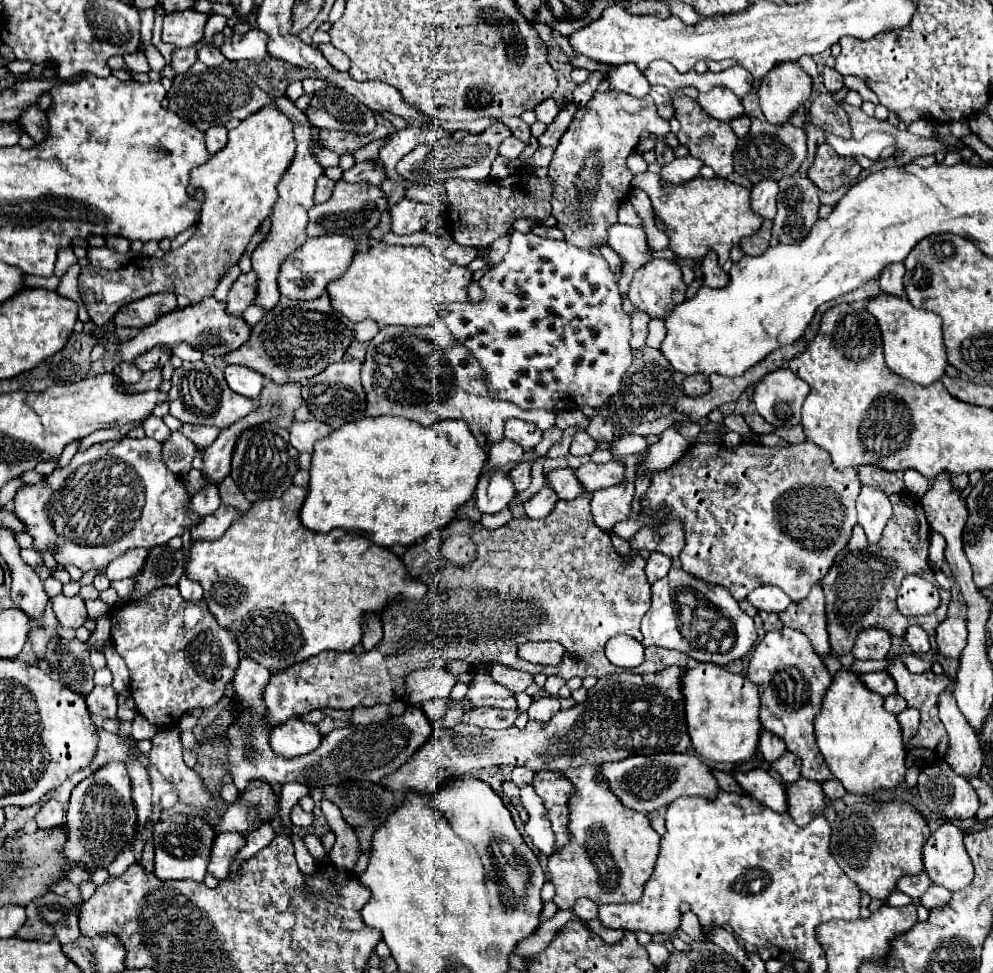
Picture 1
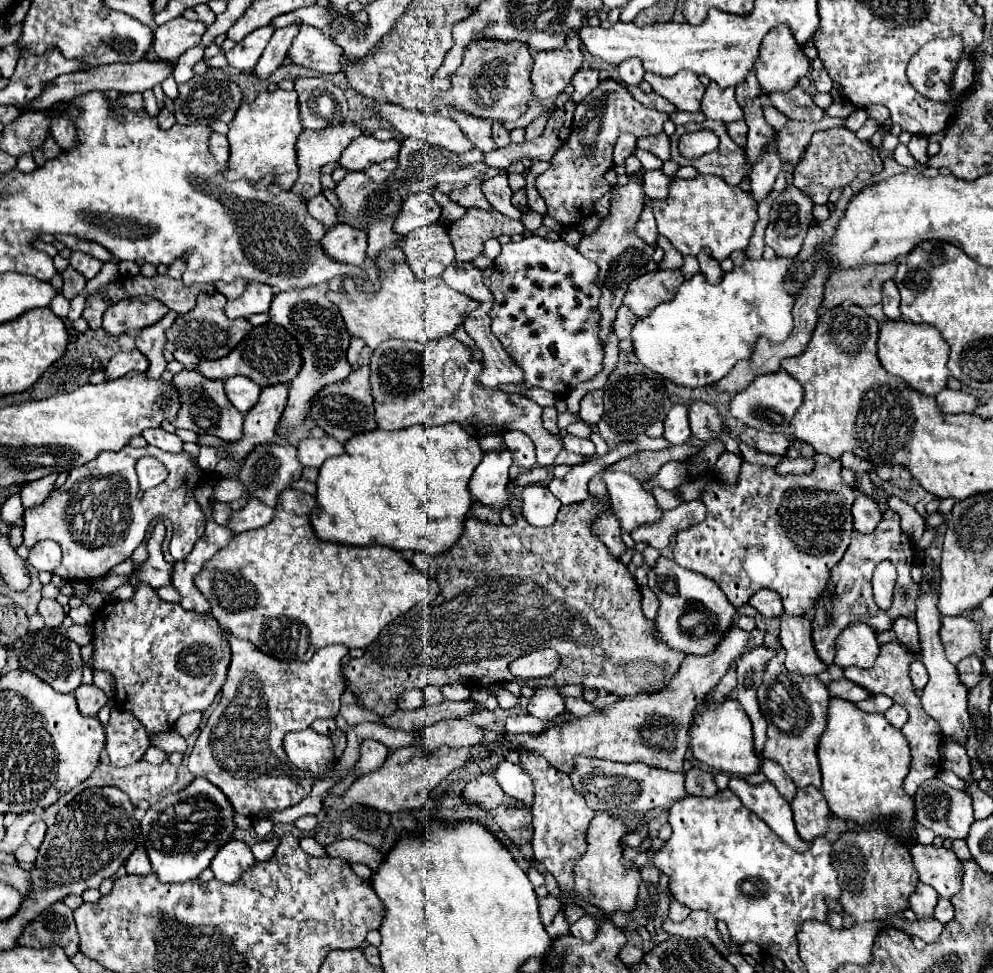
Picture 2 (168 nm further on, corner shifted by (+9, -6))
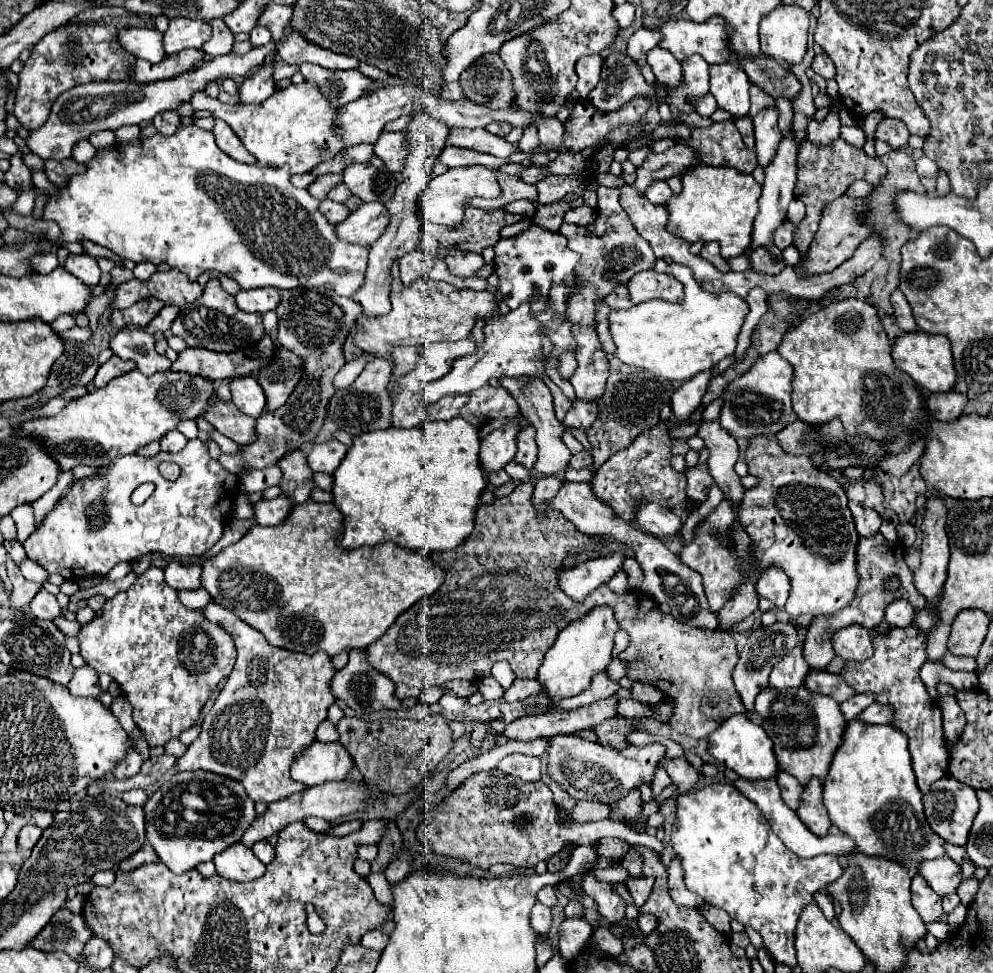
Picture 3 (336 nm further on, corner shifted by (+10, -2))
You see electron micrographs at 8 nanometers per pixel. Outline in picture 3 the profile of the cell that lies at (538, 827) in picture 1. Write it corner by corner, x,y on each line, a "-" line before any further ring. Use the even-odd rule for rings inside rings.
508,754
498,768
502,772
508,772
512,776
522,778
524,782
540,780
540,758
536,756
526,756
526,754

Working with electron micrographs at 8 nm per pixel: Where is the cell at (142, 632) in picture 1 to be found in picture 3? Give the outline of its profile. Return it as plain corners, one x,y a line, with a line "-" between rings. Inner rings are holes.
148,568
126,592
106,600
92,622
82,626
78,642
80,656
86,664
100,674
112,676
120,684
120,690
134,706
134,720
150,746
164,746
168,740
178,738
180,732
190,728
198,720
202,706
212,696
218,682
232,672
236,660
232,636
210,622
202,612
188,610
180,602
176,590
164,582
164,570
160,568

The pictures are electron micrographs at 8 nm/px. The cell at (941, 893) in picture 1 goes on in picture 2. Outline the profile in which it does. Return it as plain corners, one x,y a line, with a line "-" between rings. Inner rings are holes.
939,898
933,916
935,916
939,922
947,924
947,922
953,918
953,904
951,904
949,900
945,900
945,898

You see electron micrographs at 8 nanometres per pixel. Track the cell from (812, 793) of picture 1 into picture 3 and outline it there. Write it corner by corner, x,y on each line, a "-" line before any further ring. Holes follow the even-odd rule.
812,778
802,794
802,804
798,808
798,818
816,834
826,836
830,828
828,812
822,802
822,782
818,778

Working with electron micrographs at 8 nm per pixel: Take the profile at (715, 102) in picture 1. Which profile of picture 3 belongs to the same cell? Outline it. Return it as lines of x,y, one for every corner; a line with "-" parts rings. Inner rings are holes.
724,62
710,66
710,94
716,98
722,110
728,110
736,118
746,116
750,110
748,88
750,80
736,64

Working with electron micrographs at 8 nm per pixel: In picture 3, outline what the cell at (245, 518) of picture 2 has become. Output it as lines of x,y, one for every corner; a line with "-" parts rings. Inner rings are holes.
280,494
274,500
260,500
254,508
256,510
254,518
262,526
278,526
288,518
292,508
294,508
294,502
286,494

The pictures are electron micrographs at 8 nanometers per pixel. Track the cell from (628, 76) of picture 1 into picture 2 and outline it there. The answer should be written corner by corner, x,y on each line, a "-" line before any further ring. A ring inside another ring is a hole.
623,60
619,66
619,78
629,86
639,86
645,70
641,68
641,60

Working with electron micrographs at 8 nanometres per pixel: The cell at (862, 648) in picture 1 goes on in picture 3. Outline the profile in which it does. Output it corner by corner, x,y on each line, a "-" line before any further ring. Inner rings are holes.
858,624
840,628
832,634
832,648
844,660
868,660
872,656
872,634

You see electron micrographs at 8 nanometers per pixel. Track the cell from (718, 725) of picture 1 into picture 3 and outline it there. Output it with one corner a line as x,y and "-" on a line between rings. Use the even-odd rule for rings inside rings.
748,714
730,716
708,738
708,750
722,766
734,770
740,778
746,778
746,780
770,780
770,778
776,778
776,774
780,772
770,736
764,732
764,728
760,724
752,722

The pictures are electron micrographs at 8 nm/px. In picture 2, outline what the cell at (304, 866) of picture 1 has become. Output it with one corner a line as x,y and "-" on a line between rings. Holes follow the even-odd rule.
279,836
269,838
269,840
261,840
261,842
257,842
257,844
251,846
251,852
253,852
253,856
255,856
257,860
269,860
269,858
273,856
273,852
277,850
279,842
281,842

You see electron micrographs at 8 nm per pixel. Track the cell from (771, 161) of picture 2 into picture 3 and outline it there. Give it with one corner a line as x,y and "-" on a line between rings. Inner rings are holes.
768,106
754,116
754,132
756,132
756,154
758,164
768,166
772,162
772,154
780,144
780,130
778,130
778,108

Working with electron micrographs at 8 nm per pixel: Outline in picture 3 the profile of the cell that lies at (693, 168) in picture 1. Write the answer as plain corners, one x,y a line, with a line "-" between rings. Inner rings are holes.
656,180
656,182
652,182
652,184
646,188
644,196
646,196
652,204
666,204
666,202
672,198
672,190
668,188
668,184
666,184
664,180

